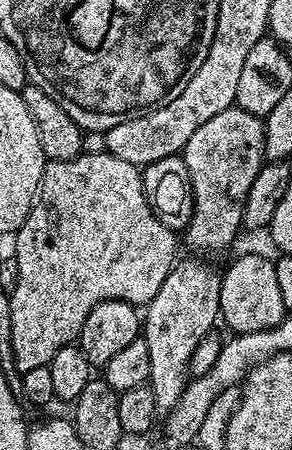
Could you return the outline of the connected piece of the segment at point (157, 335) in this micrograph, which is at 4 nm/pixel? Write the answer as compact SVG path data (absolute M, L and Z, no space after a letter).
M178 260L167 275L167 279L163 279L163 287L159 287L155 299L151 299L143 309L143 336L151 354L151 375L147 384L149 390L155 395L155 407L161 415L168 415L175 407L175 403L179 403L179 397L183 395L185 386L191 380L189 372L191 355L195 355L195 347L199 347L199 339L203 339L203 335L214 332L216 325L213 324L218 324L221 315L219 295L222 274L216 273L205 262L208 260L197 260L201 261Z

